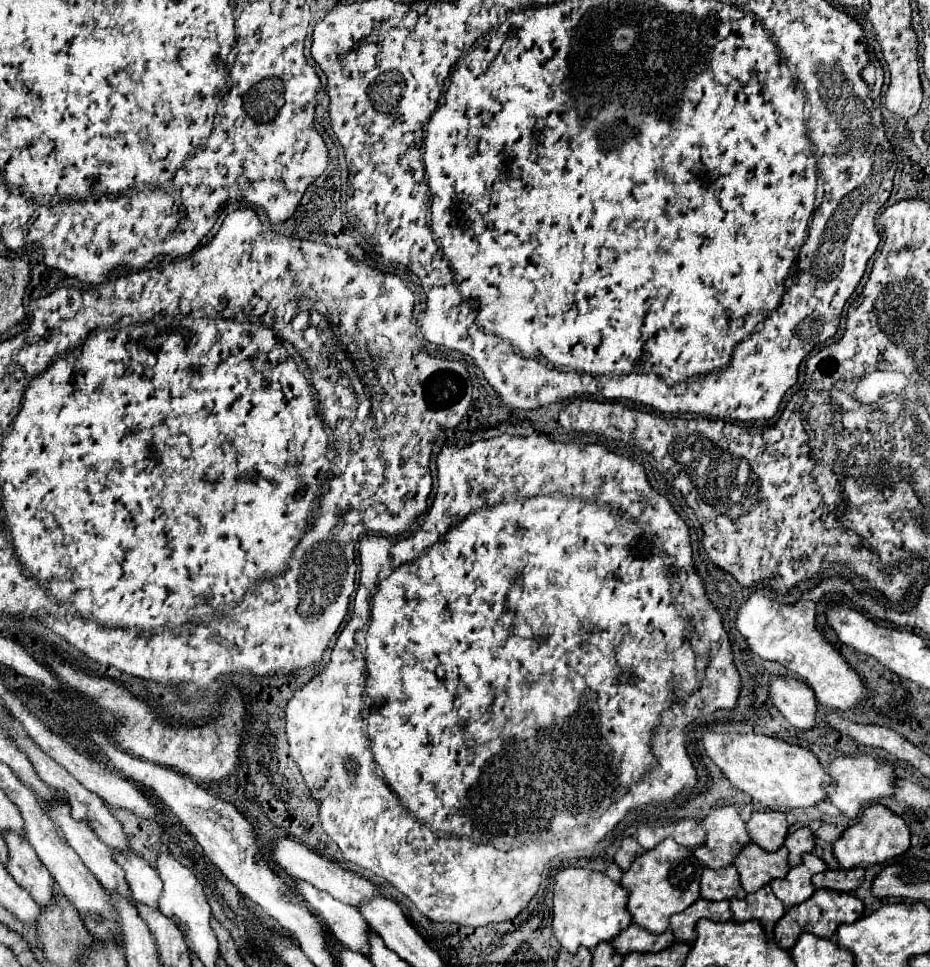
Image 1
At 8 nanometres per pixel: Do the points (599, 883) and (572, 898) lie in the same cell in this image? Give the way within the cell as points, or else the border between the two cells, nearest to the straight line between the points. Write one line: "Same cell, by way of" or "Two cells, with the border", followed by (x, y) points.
Same cell, by way of (586, 891)

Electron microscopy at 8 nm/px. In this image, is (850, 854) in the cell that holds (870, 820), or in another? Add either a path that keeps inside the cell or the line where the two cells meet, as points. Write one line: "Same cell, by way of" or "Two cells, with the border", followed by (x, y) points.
Same cell, by way of (858, 835)

